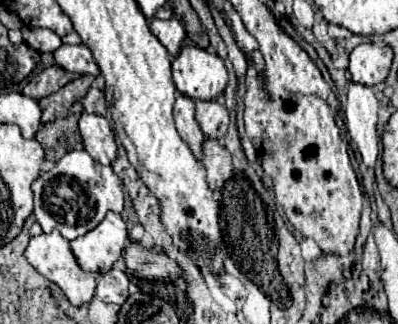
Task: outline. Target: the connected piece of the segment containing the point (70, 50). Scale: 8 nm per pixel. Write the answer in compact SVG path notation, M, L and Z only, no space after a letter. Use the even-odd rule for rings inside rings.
M61 45L53 53L57 65L61 65L69 73L79 73L79 75L99 75L99 67L93 61L91 51L85 45Z

